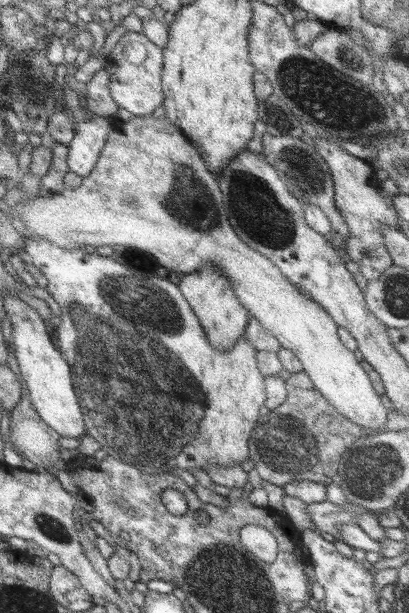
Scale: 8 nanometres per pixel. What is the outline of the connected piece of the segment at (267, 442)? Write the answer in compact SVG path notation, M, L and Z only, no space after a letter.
M301 370L299 373L291 374L286 379L286 399L279 407L269 410L258 420L256 426L251 430L249 436L249 457L255 461L255 471L259 477L269 484L284 487L287 483L298 483L309 481L321 483L326 487L333 483L333 477L338 474L339 459L349 446L361 438L364 433L361 427L353 421L337 413L333 406L327 403L327 399L315 389L309 376Z

